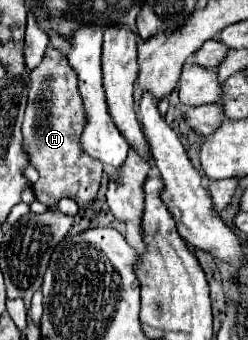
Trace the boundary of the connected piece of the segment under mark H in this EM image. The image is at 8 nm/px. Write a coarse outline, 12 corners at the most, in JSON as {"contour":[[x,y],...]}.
{"contour":[[47,48],[29,72],[23,152],[35,198],[87,206],[103,166],[79,148],[77,76]]}

